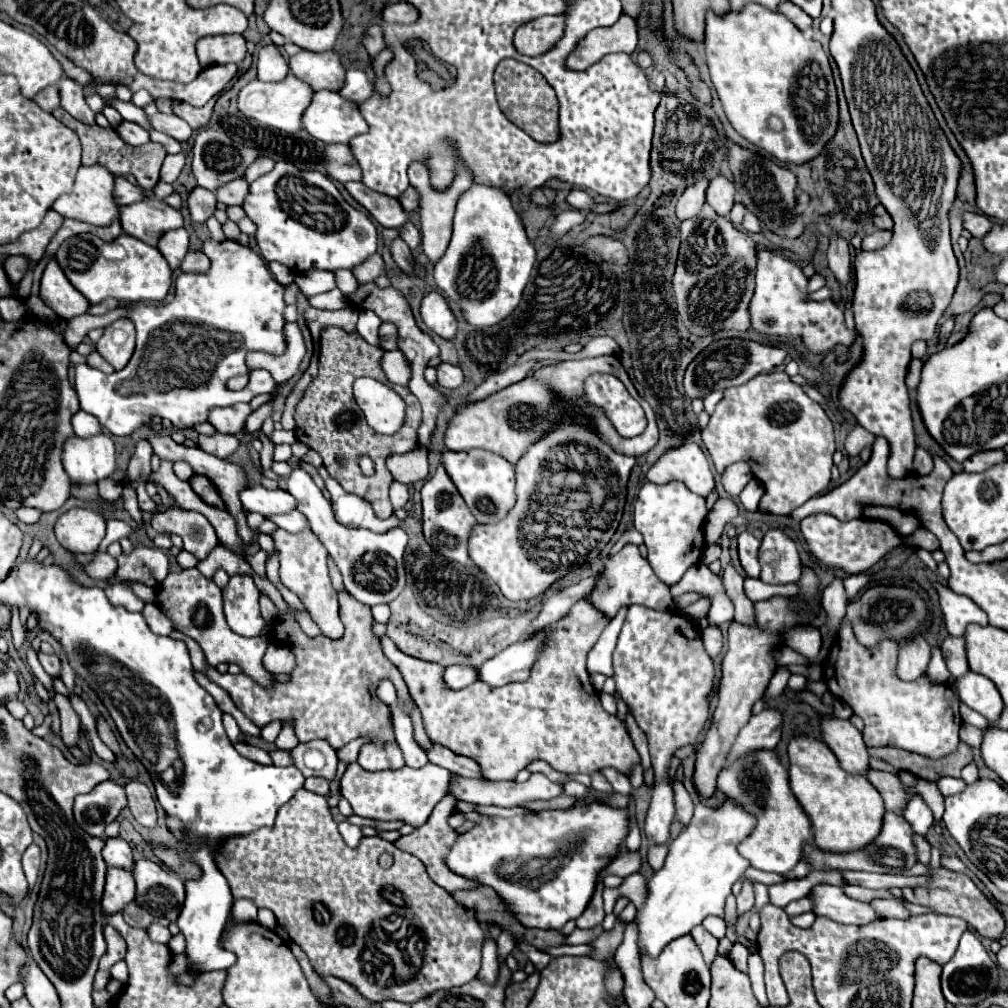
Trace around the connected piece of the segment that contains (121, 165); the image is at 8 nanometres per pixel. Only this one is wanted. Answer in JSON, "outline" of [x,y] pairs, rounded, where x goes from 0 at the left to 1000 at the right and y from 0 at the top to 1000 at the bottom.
{"outline":[[[58,108],[52,114],[58,120],[62,120],[65,126],[69,126],[79,136],[79,142],[81,142],[81,164],[95,164],[97,162],[97,164],[103,164],[111,174],[127,174],[127,172],[131,172],[135,176],[135,180],[137,180],[139,186],[153,188],[153,184],[157,182],[159,166],[161,166],[165,156],[165,148],[159,142],[151,142],[149,140],[145,144],[131,146],[131,144],[125,144],[111,126],[103,128],[99,124],[79,122],[71,114],[67,114],[63,108]]]}

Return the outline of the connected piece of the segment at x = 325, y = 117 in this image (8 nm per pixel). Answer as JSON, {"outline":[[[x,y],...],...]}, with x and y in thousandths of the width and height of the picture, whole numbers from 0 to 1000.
{"outline":[[[313,90],[308,106],[302,110],[302,128],[321,142],[345,142],[349,136],[365,130],[353,102],[329,90]]]}

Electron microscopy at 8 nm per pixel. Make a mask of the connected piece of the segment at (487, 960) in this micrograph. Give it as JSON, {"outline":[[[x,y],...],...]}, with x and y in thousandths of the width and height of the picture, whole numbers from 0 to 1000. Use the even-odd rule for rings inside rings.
{"outline":[[[482,928],[480,941],[478,941],[477,959],[474,963],[474,971],[482,975],[492,975],[494,973],[494,945],[492,945],[492,936]]]}

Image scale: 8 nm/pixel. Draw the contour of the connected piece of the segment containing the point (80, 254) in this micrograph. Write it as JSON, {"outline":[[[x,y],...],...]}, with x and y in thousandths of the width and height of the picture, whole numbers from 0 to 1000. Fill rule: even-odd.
{"outline":[[[73,233],[71,237],[65,237],[54,255],[67,279],[71,279],[71,283],[89,301],[99,301],[107,295],[115,299],[161,299],[171,283],[171,267],[167,265],[161,251],[129,233],[121,233],[115,237],[115,241],[127,249],[127,255],[121,259],[103,257],[99,251],[101,237],[93,233]]]}

